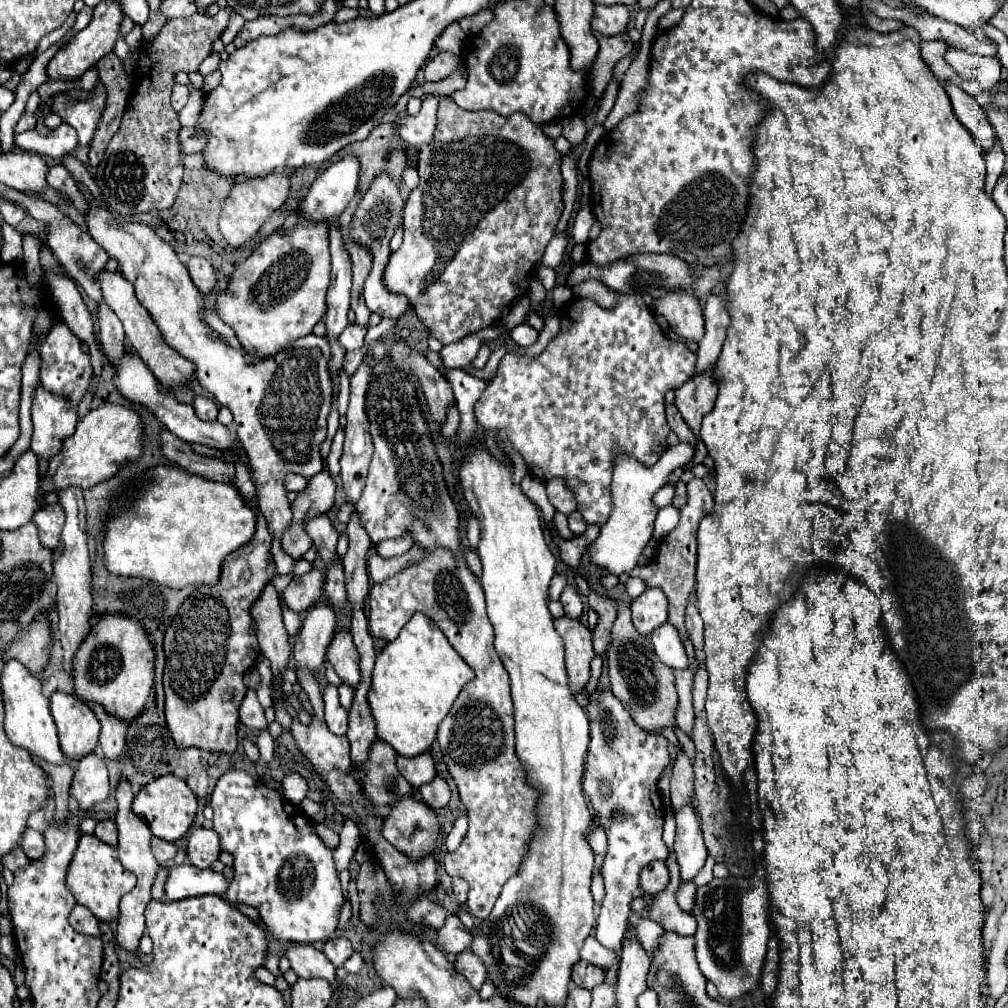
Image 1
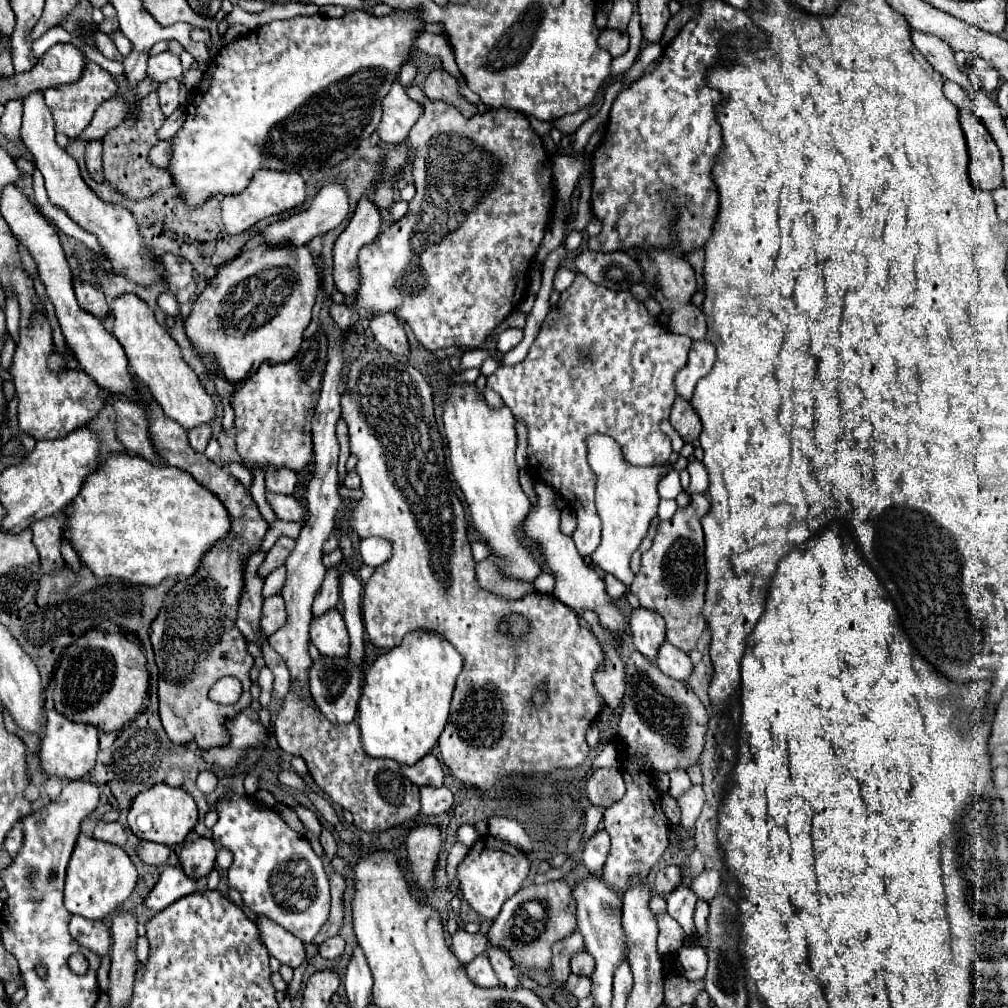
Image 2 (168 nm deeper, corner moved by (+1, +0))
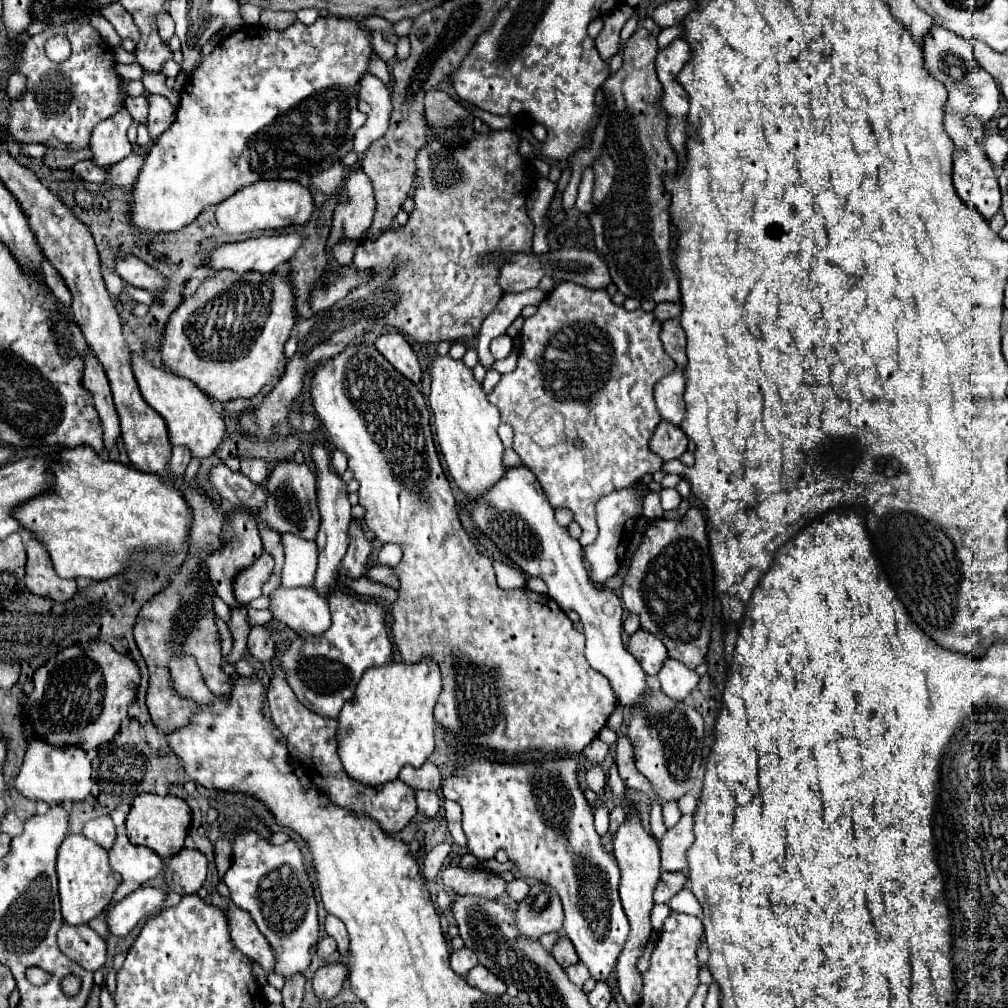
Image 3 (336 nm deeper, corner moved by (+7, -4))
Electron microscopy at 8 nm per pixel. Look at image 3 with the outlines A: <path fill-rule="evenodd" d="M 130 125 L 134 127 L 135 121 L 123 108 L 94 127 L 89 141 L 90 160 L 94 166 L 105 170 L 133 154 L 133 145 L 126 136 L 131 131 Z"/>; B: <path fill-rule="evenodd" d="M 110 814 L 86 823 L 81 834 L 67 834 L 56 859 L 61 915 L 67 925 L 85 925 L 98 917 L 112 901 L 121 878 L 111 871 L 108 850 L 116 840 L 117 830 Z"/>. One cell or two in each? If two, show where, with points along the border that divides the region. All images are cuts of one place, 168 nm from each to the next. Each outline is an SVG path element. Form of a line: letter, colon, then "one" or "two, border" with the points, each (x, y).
A: one
B: two, border (81, 834), (94, 841), (107, 850)

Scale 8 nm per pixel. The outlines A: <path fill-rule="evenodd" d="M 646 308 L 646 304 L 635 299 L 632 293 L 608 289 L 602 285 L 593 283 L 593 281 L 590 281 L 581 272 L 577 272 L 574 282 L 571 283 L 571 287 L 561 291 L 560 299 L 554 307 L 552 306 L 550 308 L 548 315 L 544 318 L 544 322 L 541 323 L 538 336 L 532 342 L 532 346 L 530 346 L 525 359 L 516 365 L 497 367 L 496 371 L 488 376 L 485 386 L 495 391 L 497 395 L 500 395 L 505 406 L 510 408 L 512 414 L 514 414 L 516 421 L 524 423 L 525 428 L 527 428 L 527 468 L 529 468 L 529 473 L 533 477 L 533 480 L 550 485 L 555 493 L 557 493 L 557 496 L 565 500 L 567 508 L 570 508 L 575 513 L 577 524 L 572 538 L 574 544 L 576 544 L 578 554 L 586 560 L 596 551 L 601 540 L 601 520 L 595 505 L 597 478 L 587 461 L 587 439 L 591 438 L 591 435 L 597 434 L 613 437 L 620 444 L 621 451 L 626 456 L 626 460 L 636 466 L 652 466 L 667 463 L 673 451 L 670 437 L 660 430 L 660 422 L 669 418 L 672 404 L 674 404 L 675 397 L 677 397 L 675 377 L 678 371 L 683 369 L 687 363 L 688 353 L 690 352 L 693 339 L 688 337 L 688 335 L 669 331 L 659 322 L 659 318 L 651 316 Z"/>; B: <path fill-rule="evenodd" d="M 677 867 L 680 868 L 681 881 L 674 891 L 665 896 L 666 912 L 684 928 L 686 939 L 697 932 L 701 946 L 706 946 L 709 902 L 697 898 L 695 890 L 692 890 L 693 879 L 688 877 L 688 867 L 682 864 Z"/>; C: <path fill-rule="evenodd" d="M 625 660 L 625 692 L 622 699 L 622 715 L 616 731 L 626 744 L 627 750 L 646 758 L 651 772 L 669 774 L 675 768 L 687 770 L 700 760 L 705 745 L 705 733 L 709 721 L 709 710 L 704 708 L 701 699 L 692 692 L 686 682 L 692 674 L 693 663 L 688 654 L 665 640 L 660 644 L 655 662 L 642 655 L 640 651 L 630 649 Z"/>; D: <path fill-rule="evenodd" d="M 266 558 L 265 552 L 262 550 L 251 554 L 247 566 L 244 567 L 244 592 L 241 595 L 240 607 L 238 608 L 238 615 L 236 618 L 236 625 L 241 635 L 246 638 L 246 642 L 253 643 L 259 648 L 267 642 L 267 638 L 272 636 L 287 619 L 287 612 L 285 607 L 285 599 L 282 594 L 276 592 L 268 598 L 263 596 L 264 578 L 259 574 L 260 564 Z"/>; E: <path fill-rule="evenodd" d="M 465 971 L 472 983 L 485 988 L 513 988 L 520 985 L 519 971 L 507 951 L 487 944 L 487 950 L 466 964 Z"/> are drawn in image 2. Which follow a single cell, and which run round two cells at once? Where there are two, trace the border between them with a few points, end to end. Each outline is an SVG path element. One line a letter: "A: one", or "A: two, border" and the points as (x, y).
A: one
B: two, border (697, 898), (692, 917), (697, 931)
C: two, border (655, 662), (666, 674), (685, 683)
D: two, border (265, 598), (259, 625), (267, 637)
E: two, border (486, 951), (487, 958), (499, 985)

